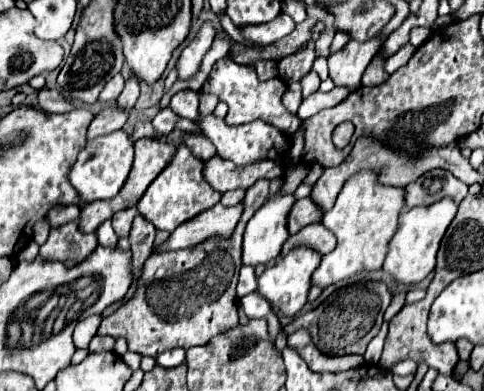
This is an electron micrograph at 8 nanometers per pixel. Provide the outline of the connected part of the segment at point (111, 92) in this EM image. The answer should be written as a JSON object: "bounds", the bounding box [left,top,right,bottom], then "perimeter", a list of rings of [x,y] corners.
{"bounds":[99,74,125,102],"perimeter":[[[115,74],[115,76],[107,82],[107,86],[101,90],[99,100],[101,100],[101,102],[111,102],[111,100],[117,100],[117,96],[119,96],[119,94],[121,94],[121,90],[123,90],[123,84],[125,84],[123,76],[121,76],[121,74]]]}

